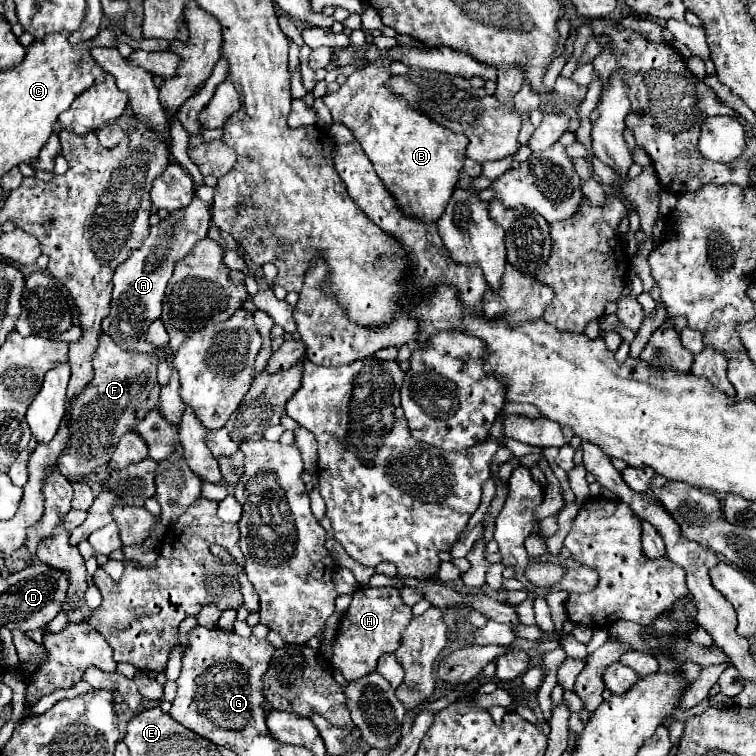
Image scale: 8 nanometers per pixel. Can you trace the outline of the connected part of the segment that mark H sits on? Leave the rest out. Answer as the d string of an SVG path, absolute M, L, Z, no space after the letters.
M358 588L344 614L344 620L340 620L340 630L332 642L330 660L348 682L354 682L374 672L382 654L396 652L402 632L410 620L412 610L402 602L398 588Z

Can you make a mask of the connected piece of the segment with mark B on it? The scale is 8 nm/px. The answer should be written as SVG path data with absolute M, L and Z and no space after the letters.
M390 60L370 62L366 68L348 76L346 84L342 84L338 92L326 94L322 100L330 108L334 122L340 122L352 130L364 154L370 158L378 178L384 182L386 190L392 194L392 198L400 206L400 212L406 216L418 218L422 222L438 222L456 188L460 168L464 166L464 150L468 146L468 138L464 138L464 134L452 134L452 130L446 130L444 126L440 128L440 124L428 120L428 116L420 114L418 110L412 110L404 100L392 94L384 86L384 82L392 76L388 64Z

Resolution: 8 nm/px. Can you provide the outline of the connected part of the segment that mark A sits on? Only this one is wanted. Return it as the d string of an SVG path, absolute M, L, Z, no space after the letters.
M192 198L186 208L170 212L168 218L160 220L156 226L150 226L150 236L144 240L142 248L136 250L126 262L122 262L114 272L114 292L112 292L112 312L104 318L102 328L104 334L112 336L112 340L124 350L136 352L152 352L154 346L146 342L146 332L150 322L160 318L162 300L166 292L166 284L172 278L174 264L184 258L198 240L207 237L208 228L212 224L212 208L204 204L200 198Z

